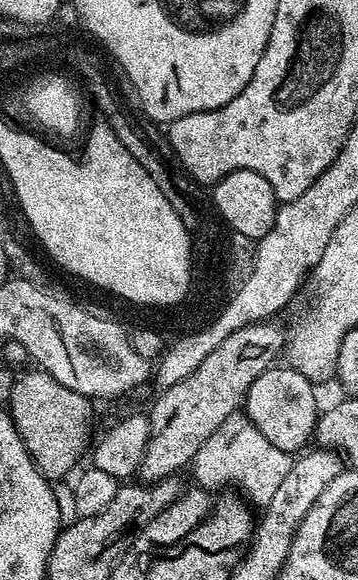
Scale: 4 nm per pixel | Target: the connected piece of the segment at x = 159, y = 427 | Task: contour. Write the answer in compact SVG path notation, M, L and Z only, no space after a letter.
M275 322L250 324L241 330L233 330L233 334L229 334L229 338L225 338L225 342L221 342L221 346L217 346L217 350L213 350L213 354L209 354L209 358L205 358L205 362L201 362L201 366L193 370L193 374L189 374L189 378L162 389L151 412L149 411L151 437L139 463L138 479L143 482L154 482L164 480L166 476L182 473L182 468L186 469L197 454L197 450L201 450L205 438L209 438L209 434L213 434L213 430L217 430L217 426L221 426L225 418L236 415L240 411L249 386L253 386L253 382L257 382L259 375L278 361L275 360L278 356L280 359L284 346L285 332L284 330L282 332Z

